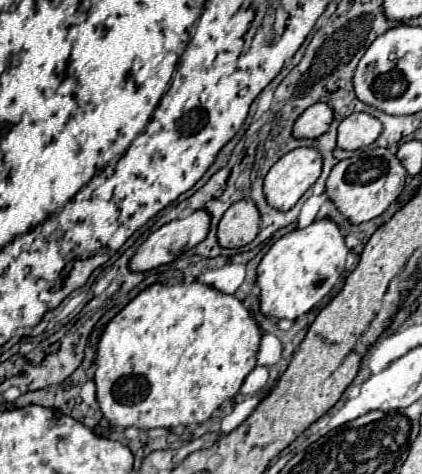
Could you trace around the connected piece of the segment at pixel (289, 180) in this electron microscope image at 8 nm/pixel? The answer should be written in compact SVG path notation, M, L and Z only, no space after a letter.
M296 148L284 154L264 178L264 194L272 208L290 210L318 180L322 154L316 148Z

